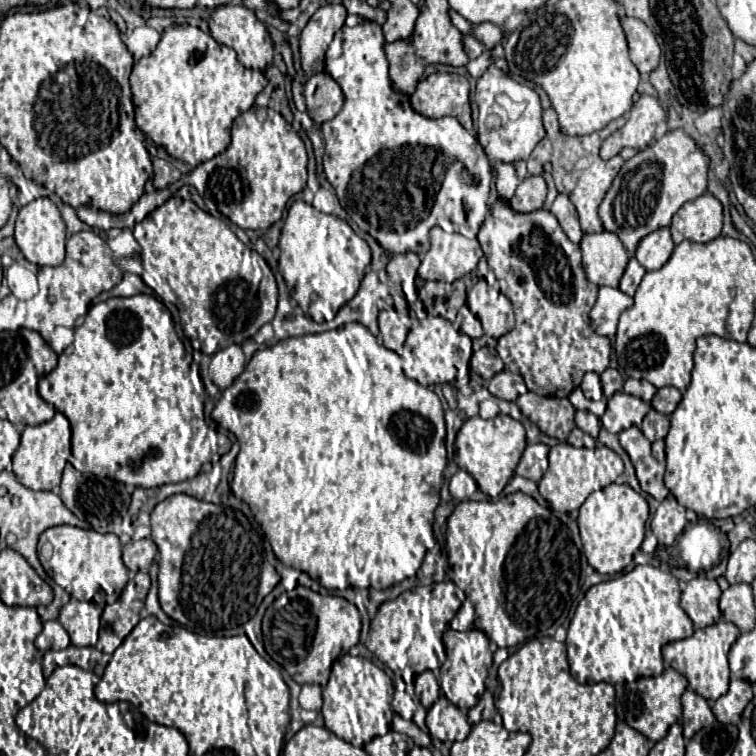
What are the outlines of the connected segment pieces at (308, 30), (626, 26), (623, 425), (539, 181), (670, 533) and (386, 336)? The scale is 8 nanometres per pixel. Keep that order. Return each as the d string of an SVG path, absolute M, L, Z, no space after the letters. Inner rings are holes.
M342 3L320 7L300 33L300 65L308 77L324 71L324 53L334 33L344 25L346 9Z
M622 15L620 23L622 23L622 29L626 33L630 59L638 67L640 75L646 77L660 61L660 45L656 43L654 33L646 27L644 21Z
M618 391L616 395L612 395L608 399L608 409L600 417L600 421L602 421L604 429L608 429L612 433L620 433L634 423L640 425L644 415L648 413L648 409L650 409L650 403L644 403L640 398L624 395L622 391ZM620 399L626 399L626 401L620 401Z
M526 177L510 199L510 207L518 213L530 213L544 205L546 199L546 181L544 177Z
M668 495L660 503L650 523L652 533L658 537L658 543L662 545L672 545L676 537L682 533L684 525L686 525L686 509L678 505L678 501L672 495Z
M382 310L378 315L378 325L380 325L380 335L384 347L392 349L396 353L402 353L406 333L409 332L412 325L409 315L397 315L392 310Z

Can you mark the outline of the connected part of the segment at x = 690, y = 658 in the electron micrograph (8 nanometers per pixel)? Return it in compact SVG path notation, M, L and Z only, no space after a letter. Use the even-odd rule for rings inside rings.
M718 621L710 627L704 629L696 629L690 637L680 639L680 641L672 641L668 645L662 647L662 655L664 661L668 661L668 665L676 671L680 671L690 687L702 695L708 701L716 701L720 695L724 695L724 691L728 691L728 681L730 681L730 669L728 669L728 651L732 647L732 643L736 641L736 637L740 635L738 627L734 623L728 621Z

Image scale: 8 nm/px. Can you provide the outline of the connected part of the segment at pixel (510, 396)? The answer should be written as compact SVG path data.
M500 371L500 373L496 373L496 375L490 379L488 391L490 391L494 397L498 397L498 399L516 401L516 397L528 392L528 389L520 374L514 374L510 371Z

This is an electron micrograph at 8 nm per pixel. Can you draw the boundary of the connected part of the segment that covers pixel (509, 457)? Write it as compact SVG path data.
M500 413L494 419L470 417L464 421L460 431L456 433L454 445L456 445L456 457L454 457L456 465L474 477L482 493L494 499L500 495L500 491L506 487L506 483L514 475L514 469L526 447L526 435L524 435L522 423L512 419L510 415Z

